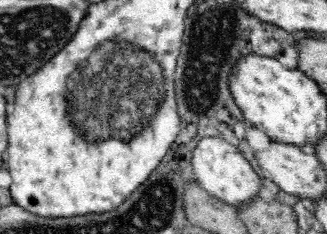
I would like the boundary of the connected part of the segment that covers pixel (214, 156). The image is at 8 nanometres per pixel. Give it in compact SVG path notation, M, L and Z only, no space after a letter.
M204 136L196 142L192 152L192 174L204 191L230 205L252 199L261 185L261 179L239 148L220 136Z

